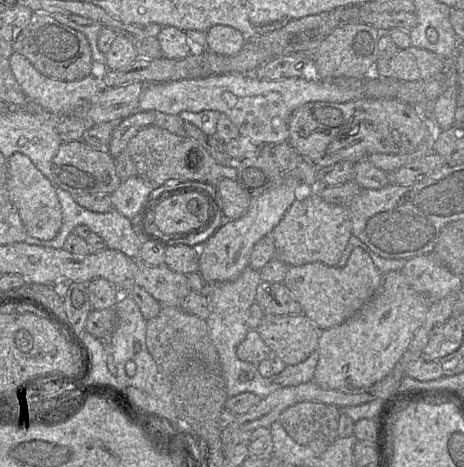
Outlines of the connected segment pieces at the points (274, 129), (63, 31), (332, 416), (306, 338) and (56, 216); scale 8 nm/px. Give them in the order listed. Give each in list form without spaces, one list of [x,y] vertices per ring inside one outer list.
[[[227,74],[209,76],[202,79],[188,79],[172,82],[146,84],[140,95],[138,111],[159,111],[169,115],[179,115],[181,112],[198,113],[202,111],[217,111],[226,115],[238,128],[240,136],[248,138],[256,145],[288,143],[289,120],[295,110],[310,102],[345,103],[364,99],[361,91],[340,90],[329,83],[322,83],[312,76],[288,78],[281,80],[260,80],[254,75]]]
[[[33,13],[28,25],[11,45],[14,52],[24,56],[46,77],[72,82],[93,74],[91,47],[86,37],[59,23],[50,14]]]
[[[303,401],[285,409],[277,422],[301,445],[314,440],[328,444],[337,440],[340,409],[334,405]]]
[[[303,313],[288,316],[264,315],[255,330],[285,365],[303,362],[318,350],[322,332]]]
[[[14,153],[7,163],[7,190],[27,235],[43,241],[54,239],[62,225],[62,209],[51,183],[24,154]]]

